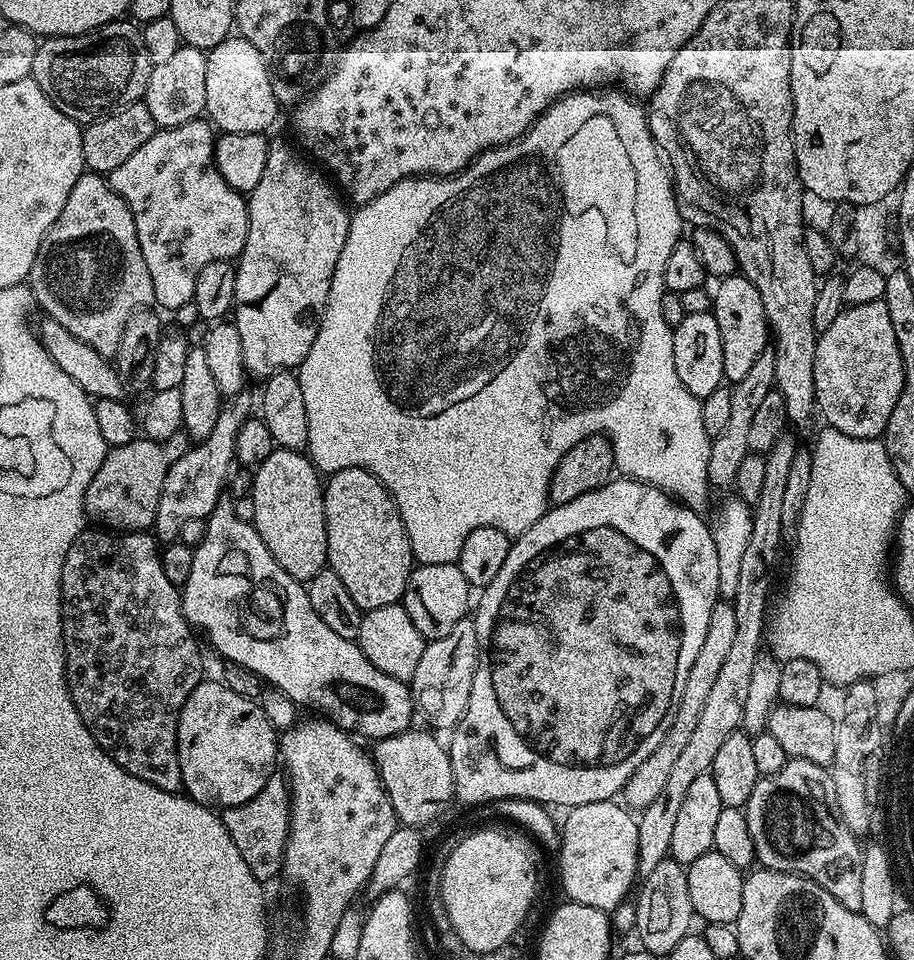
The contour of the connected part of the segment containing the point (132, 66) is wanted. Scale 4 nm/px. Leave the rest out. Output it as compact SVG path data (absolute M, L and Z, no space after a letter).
M121 18L86 34L41 39L36 46L30 79L38 82L42 94L46 94L66 118L87 126L117 108L137 103L146 90L152 65L141 29Z

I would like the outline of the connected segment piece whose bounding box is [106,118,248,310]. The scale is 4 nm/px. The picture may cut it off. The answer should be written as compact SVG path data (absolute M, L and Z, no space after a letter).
M197 118L182 126L157 130L139 150L134 150L118 170L107 173L106 179L115 192L130 206L138 234L146 270L154 282L154 301L168 310L192 303L194 282L202 266L219 260L235 261L246 246L248 233L248 202L222 178L216 165L216 136L207 119Z

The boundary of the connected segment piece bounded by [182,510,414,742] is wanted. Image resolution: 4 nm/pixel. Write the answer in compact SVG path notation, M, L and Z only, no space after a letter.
M217 510L212 513L207 521L207 536L195 549L195 568L192 572L191 579L186 581L182 587L182 599L184 602L184 617L192 625L193 629L204 631L203 639L212 643L212 648L220 656L225 656L227 663L236 663L240 667L254 673L260 677L265 685L271 686L279 690L282 694L286 694L294 701L297 706L304 704L308 708L313 708L313 713L319 714L321 717L327 718L338 728L343 728L349 734L355 734L357 737L369 736L372 742L384 740L387 736L393 736L399 732L407 732L413 727L412 716L414 717L414 705L412 702L412 693L409 685L405 681L398 678L390 678L390 674L382 674L382 670L378 670L378 666L374 666L374 662L370 662L370 658L366 658L366 654L360 648L359 643L355 640L347 640L339 634L334 634L334 630L330 630L330 626L326 626L326 622L322 622L322 618L318 618L318 614L314 614L314 610L310 606L310 598L308 597L307 587L301 581L295 580L290 574L286 574L286 570L282 570L282 566L278 566L276 559L266 550L260 550L256 556L256 572L252 572L252 560L246 553L240 552L236 556L239 548L244 548L247 544L260 544L260 536L255 530L248 532L240 532L246 528L245 521L234 516L231 511Z

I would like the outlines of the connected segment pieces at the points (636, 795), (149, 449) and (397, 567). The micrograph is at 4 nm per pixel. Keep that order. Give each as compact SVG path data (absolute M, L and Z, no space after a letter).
M718 602L714 610L710 610L710 626L706 626L706 638L702 642L698 654L694 658L694 663L690 666L690 675L686 678L686 686L682 686L682 702L678 702L678 714L674 722L670 722L670 730L662 742L658 742L658 750L630 774L622 793L622 800L629 809L642 810L650 806L650 802L658 799L658 794L666 787L668 775L671 773L676 760L682 755L683 748L690 743L690 738L694 730L698 727L698 718L702 714L702 706L706 706L706 697L710 695L711 688L714 687L717 675L726 662L726 653L730 651L730 646L734 642L734 634L738 634L738 618L734 618L734 610L731 603Z
M177 430L166 446L159 440L137 438L134 442L126 442L126 446L109 448L102 458L102 466L98 466L98 474L94 474L86 490L84 510L87 519L97 520L100 523L97 525L120 534L151 529L156 523L158 498L162 494L168 468L174 457L186 454L189 447L187 432Z
M361 468L331 473L324 484L327 567L342 578L361 610L399 604L414 567L412 547L392 495L374 474Z

